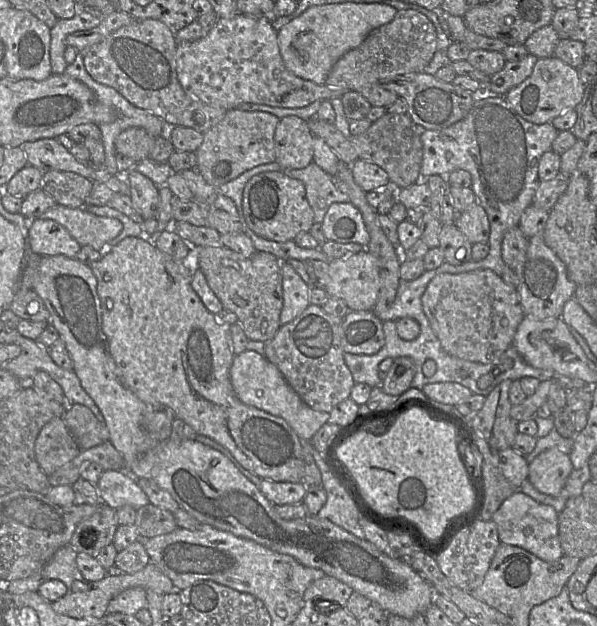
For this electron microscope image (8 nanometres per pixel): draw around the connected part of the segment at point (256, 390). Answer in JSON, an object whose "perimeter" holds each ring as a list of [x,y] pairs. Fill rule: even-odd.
{"perimeter":[[[245,350],[234,356],[230,368],[230,382],[242,403],[283,418],[301,440],[311,440],[329,420],[329,413],[310,408],[286,382],[278,368],[255,351]]]}

